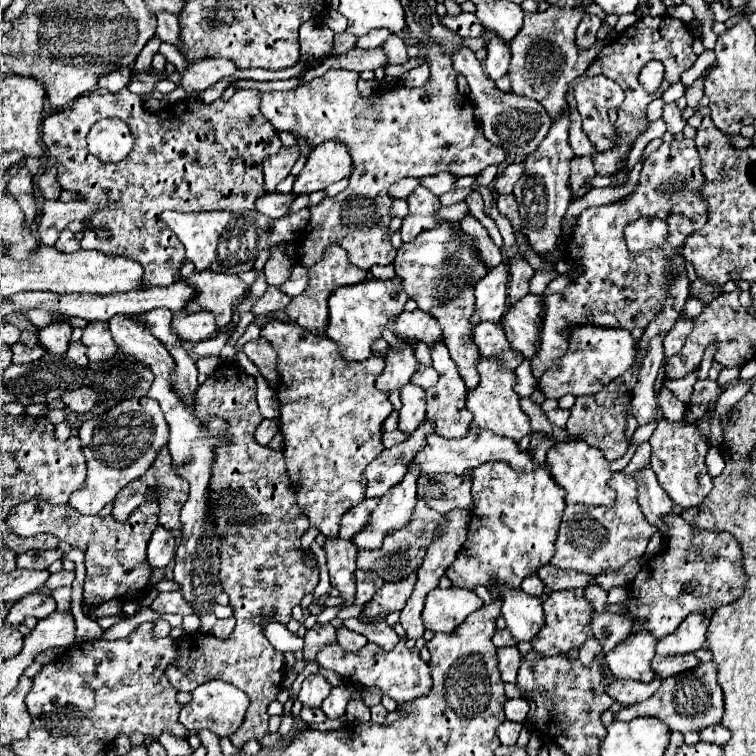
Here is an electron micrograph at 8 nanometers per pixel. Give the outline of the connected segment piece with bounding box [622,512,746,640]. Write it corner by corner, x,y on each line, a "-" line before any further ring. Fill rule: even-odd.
670,512
664,522
670,526
666,534
668,548
638,572
628,588
628,598
622,602
626,616
634,620
632,634
646,630
656,640
674,632
688,614
716,610
746,590
742,548
730,532
698,532
676,512

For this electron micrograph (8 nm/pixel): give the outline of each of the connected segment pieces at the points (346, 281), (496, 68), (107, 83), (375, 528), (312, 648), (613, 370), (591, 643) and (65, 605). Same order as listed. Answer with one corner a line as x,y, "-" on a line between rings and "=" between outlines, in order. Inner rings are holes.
330,244
326,250
324,250
324,258
320,262
316,262
312,268
310,268
310,286
300,294
300,296
294,296
290,306
286,308
286,314
296,322
300,324
302,328
308,328
310,332
318,332
318,334
324,334
326,330
326,324
328,324
328,296
332,290
340,288
340,286
350,286
350,284
358,284
362,280
368,278
368,272
354,266
350,260
348,260
348,254
346,250
342,250
338,244
=
492,38
486,48
488,48
488,58
486,58
484,70
496,82
496,80
500,80
502,76
508,74
510,48
500,38
=
122,66
122,68
118,68
118,70
110,72
110,74
100,76
98,78
98,86
100,88
106,88
108,92
118,92
118,90
122,90
128,84
130,74
132,74
130,68
128,66
=
410,468
404,476
404,480
400,484
396,484
394,488
390,488
386,492
386,496
380,498
380,504
376,506
376,510
370,514
370,520
366,522
366,528
362,528
362,532
358,532
352,542
358,548
380,548
382,540
386,538
386,534
390,530
398,530
404,528
410,518
412,518
412,510
416,504
416,480
418,480
420,472
418,468
=
314,624
304,634
304,648
302,648
304,660
316,662
318,650
322,650
328,644
336,644
336,628
332,624
=
594,326
576,328
570,332
568,354
556,366
544,372
540,380
540,390
546,394
546,398
554,398
554,400
566,394
574,394
574,396
596,394
614,378
618,378
622,372
626,372
632,366
634,356
636,356
634,338
626,330
594,328
=
590,638
586,644
582,644
582,646
580,646
580,654
578,654
578,660
580,660
582,664
590,664
590,662
594,660
594,656
596,656
600,650
602,650
602,644
600,644
598,640
=
58,588
58,590
52,592
52,598
56,600
60,612
72,610
72,588

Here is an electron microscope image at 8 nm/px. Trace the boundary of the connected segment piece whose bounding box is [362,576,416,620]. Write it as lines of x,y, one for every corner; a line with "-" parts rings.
408,576
400,582
386,582
376,592
376,596
364,606
364,610
362,610
364,618
374,620
374,616
378,616
378,614
390,614
394,610
402,610
406,600
412,594
414,580
416,580
416,576

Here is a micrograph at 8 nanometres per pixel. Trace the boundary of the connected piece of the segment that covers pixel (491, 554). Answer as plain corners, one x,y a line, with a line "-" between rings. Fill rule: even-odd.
534,432
530,436
528,454
534,460
536,470
532,472
514,472
508,464
490,462
474,468
472,472
472,520
468,524
468,538
458,552
458,558
446,570
452,586
474,590
476,586
486,586
490,592
494,588
520,588
522,580
534,574
542,564
548,564
554,554
554,540
564,512
564,494
558,484
554,484
554,476
546,468
546,452
552,448
554,438
548,434

